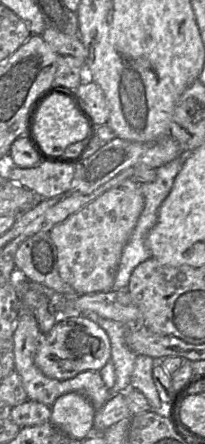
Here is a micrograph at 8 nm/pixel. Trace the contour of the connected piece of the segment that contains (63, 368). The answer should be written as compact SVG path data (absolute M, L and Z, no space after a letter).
M86 316L61 318L41 337L35 355L35 364L47 377L67 380L84 371L101 370L111 357L111 344L107 333Z

